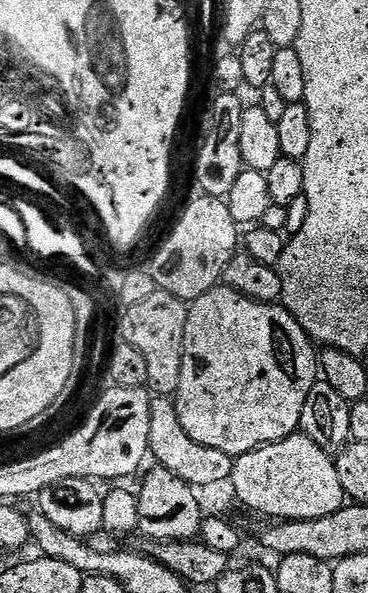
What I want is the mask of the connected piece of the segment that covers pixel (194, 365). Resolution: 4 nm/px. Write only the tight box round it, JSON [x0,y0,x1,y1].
[173,287,319,459]

